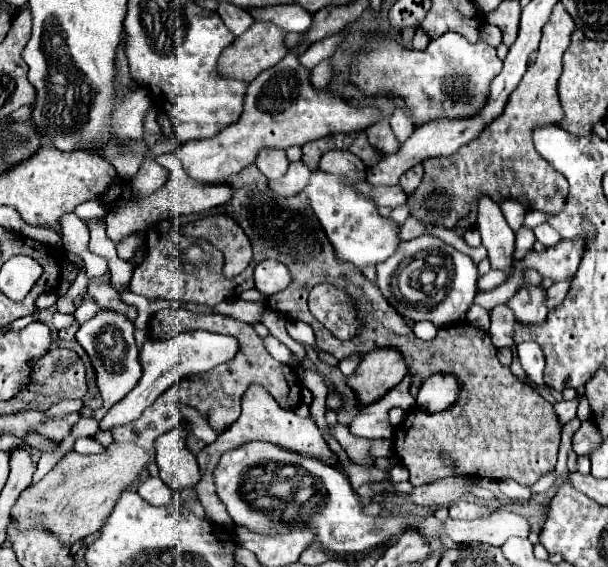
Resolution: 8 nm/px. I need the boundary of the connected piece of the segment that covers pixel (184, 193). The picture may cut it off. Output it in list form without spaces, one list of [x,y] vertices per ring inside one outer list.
[[[172,151],[172,153],[164,153],[160,157],[156,157],[156,161],[160,165],[164,165],[170,173],[170,179],[164,187],[160,187],[156,193],[152,193],[146,199],[130,199],[128,203],[122,203],[120,207],[116,207],[114,211],[110,211],[106,215],[106,233],[108,237],[118,243],[120,239],[132,235],[134,231],[144,231],[152,225],[156,225],[158,221],[176,217],[176,215],[190,215],[190,213],[204,213],[212,207],[224,205],[230,199],[230,189],[224,183],[206,183],[206,181],[196,181],[192,177],[186,175],[184,167],[180,165],[180,157]]]

